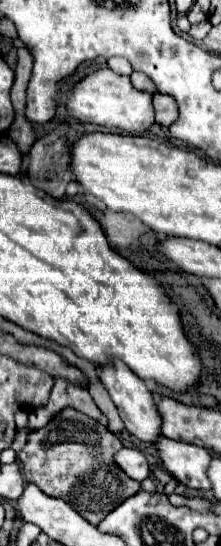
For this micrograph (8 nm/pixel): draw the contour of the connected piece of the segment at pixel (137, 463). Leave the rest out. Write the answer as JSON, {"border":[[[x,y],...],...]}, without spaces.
{"border":[[[121,448],[115,456],[119,468],[123,468],[125,474],[129,474],[133,480],[143,482],[145,478],[149,478],[149,464],[145,460],[145,456],[135,450],[135,448]]]}

